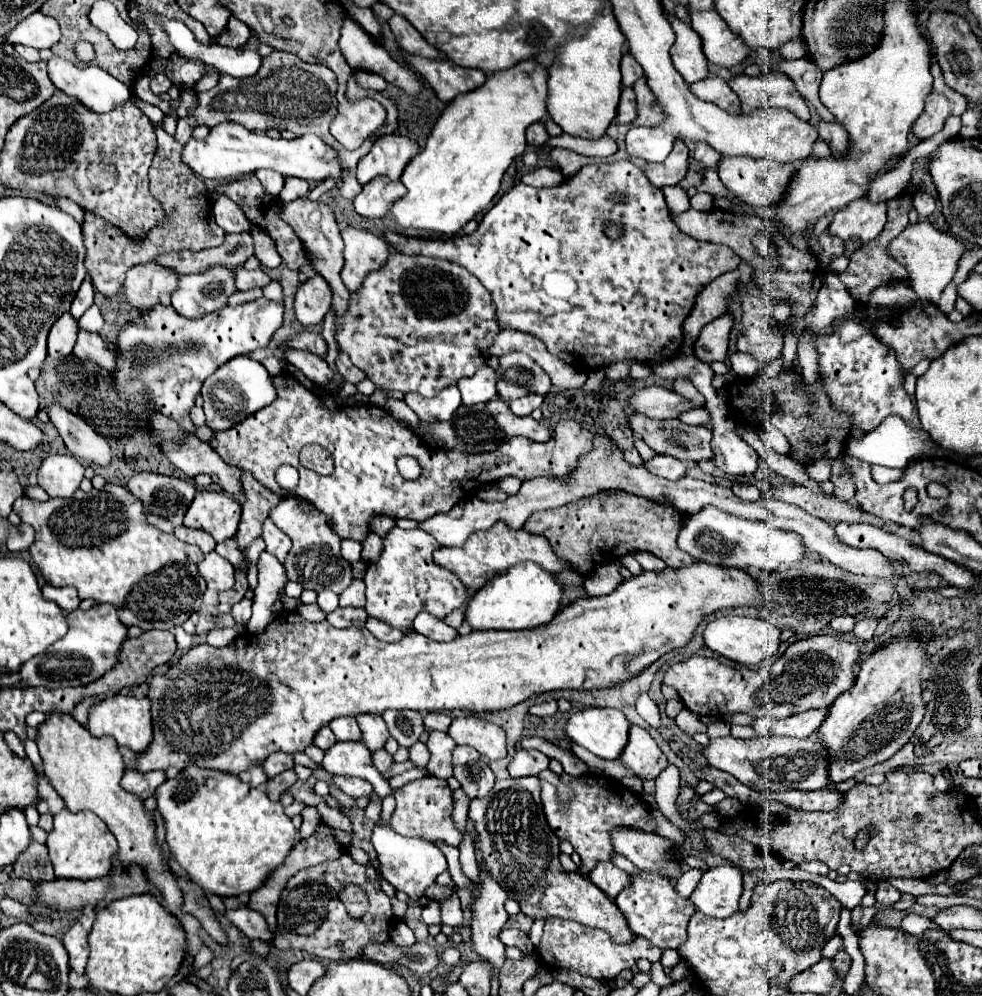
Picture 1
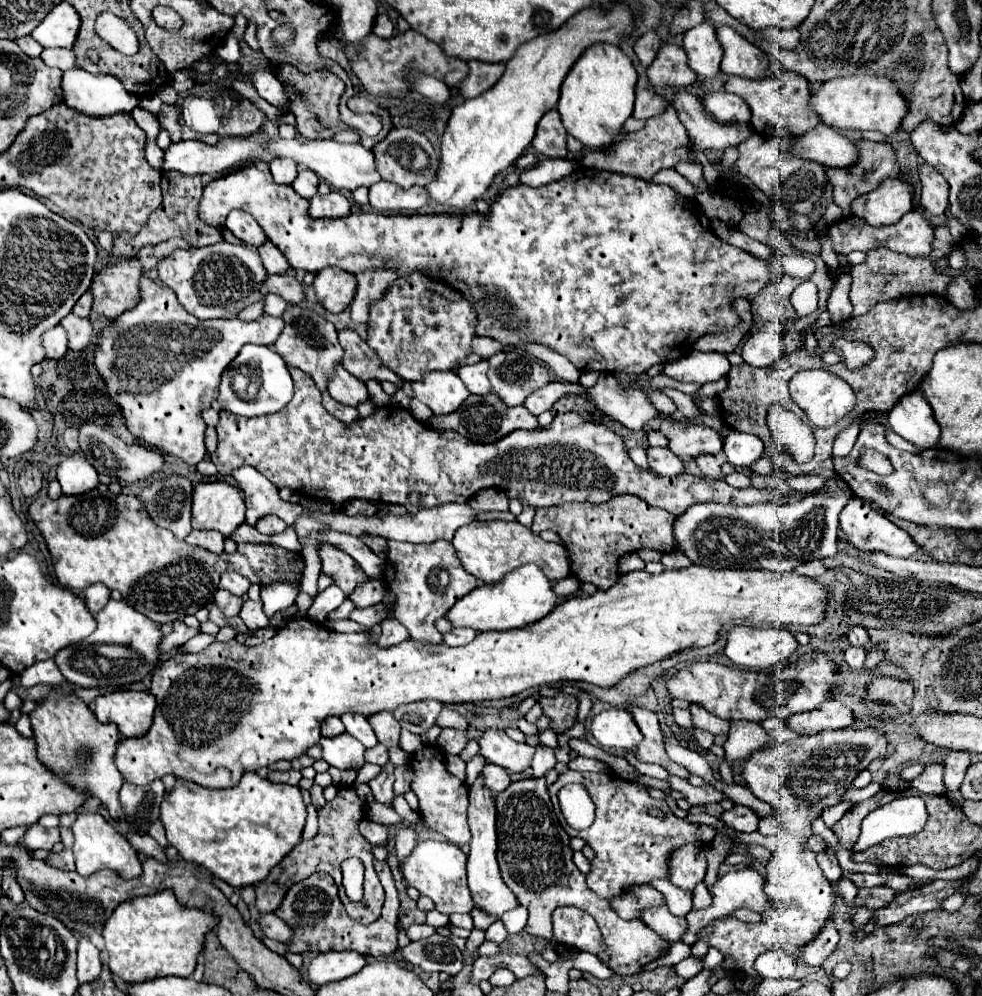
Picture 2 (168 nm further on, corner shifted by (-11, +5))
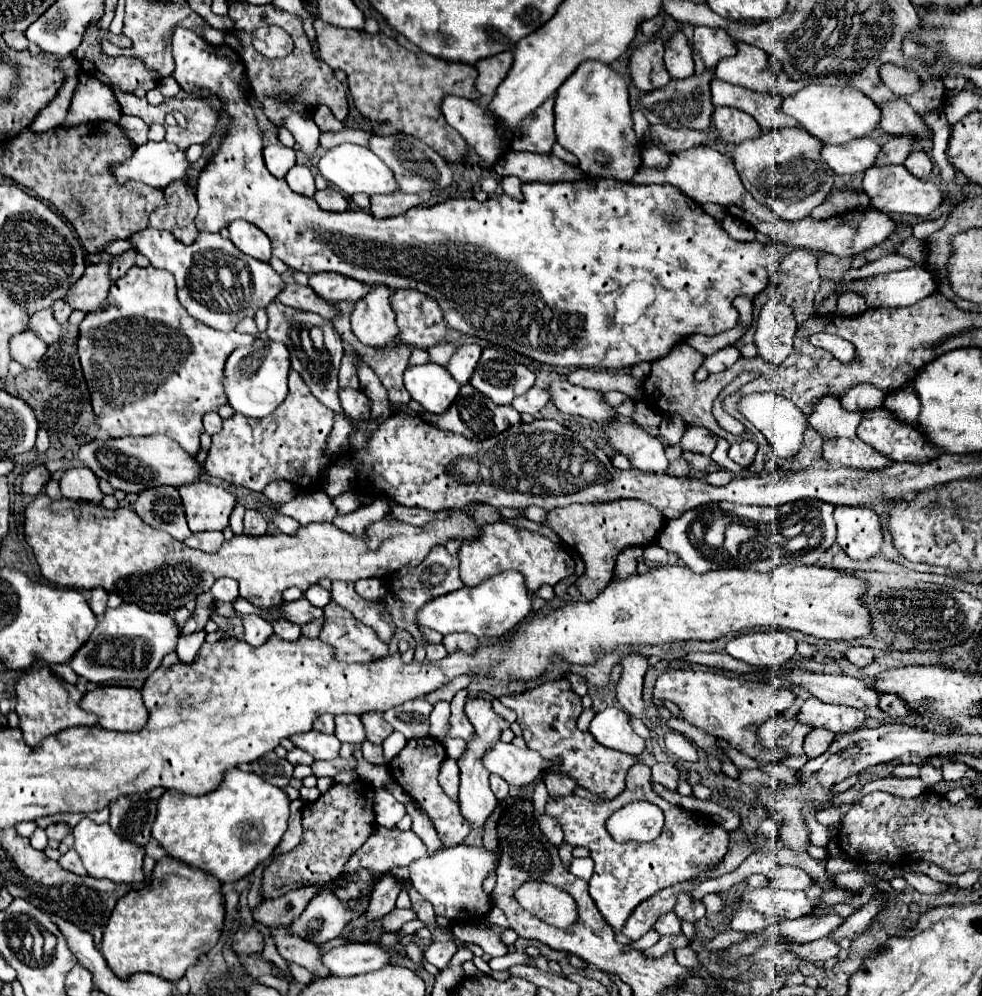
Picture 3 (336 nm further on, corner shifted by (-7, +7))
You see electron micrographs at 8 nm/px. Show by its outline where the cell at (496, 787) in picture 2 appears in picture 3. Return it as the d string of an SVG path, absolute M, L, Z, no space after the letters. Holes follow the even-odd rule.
M491 775L491 789L499 801L503 801L509 795L509 785L505 779L499 779L499 775Z

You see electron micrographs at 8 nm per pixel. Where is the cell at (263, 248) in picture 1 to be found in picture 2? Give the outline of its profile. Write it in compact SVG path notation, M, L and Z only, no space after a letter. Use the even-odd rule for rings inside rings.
M267 241L265 245L259 247L259 255L261 255L261 261L263 261L263 265L265 265L269 275L273 275L273 273L287 273L289 263L287 263L285 255L271 241Z

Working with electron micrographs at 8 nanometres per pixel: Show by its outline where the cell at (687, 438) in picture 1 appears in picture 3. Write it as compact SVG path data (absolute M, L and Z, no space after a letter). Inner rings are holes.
M687 427L683 439L681 439L681 451L693 451L701 455L711 455L715 449L715 435L711 435L705 427Z

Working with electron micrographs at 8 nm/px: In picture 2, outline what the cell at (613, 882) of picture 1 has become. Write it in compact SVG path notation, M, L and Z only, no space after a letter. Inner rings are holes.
M643 885L639 889L631 889L627 897L619 897L619 901L611 901L611 907L615 913L619 913L621 919L631 921L631 919L639 919L645 909L651 909L663 903L665 903L663 893L659 893L651 885Z

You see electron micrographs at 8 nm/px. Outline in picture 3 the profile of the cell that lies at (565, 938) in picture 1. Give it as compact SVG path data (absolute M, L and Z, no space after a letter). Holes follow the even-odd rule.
M529 881L515 891L515 897L523 905L523 909L531 911L553 927L567 929L575 927L577 923L575 901L571 899L571 895L567 895L567 891L559 887L551 887L541 881Z

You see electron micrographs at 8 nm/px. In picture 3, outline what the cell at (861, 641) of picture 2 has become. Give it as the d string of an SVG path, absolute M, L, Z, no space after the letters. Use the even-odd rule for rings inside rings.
M859 645L859 647L849 647L849 649L845 651L845 657L847 657L853 665L857 665L857 667L865 667L865 665L869 665L869 663L877 657L877 649L863 647L863 645Z

